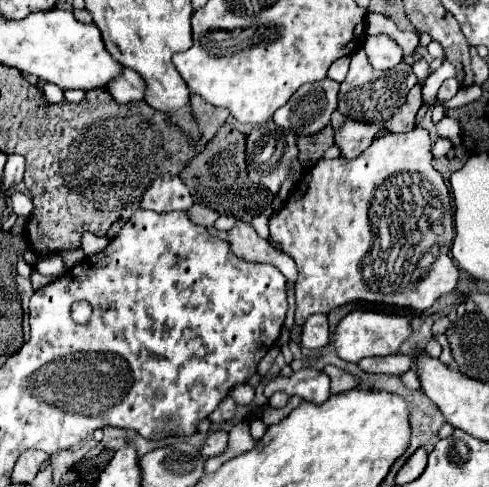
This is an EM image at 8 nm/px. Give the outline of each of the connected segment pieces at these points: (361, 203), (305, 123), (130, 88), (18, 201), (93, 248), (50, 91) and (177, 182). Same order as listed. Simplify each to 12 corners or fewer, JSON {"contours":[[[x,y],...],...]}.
{"contours":[[[428,130],[318,162],[270,218],[296,324],[456,288]],[[304,84],[272,120],[296,136],[330,124],[340,84]],[[124,68],[106,84],[120,104],[144,98],[144,80]],[[12,192],[12,208],[18,216],[32,218],[34,204],[28,196]],[[90,232],[82,236],[82,250],[86,256],[102,252],[110,244],[108,236]],[[46,82],[42,92],[46,100],[56,104],[64,100],[62,88],[56,84]],[[160,176],[140,198],[154,212],[194,200],[180,176]]]}

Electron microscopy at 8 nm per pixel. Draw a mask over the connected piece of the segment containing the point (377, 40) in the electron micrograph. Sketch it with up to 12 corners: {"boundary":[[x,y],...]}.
{"boundary":[[368,36],[364,50],[372,68],[402,62],[402,48],[388,36]]}

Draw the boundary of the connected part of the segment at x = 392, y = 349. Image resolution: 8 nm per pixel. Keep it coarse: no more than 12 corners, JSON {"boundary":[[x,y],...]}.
{"boundary":[[356,310],[334,332],[346,362],[398,354],[404,316]]}

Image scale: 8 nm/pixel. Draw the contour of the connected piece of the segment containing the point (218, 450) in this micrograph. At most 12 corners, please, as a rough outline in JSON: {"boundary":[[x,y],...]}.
{"boundary":[[212,432],[200,446],[204,458],[226,450],[228,432]]}

